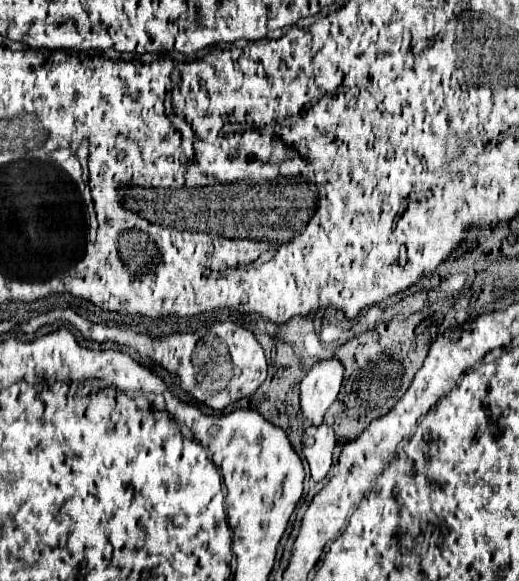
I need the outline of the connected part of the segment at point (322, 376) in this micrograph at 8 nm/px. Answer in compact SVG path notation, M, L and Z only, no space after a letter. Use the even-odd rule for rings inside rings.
M327 358L313 364L301 380L301 410L309 424L321 424L325 410L339 394L343 380L343 364L337 358Z

